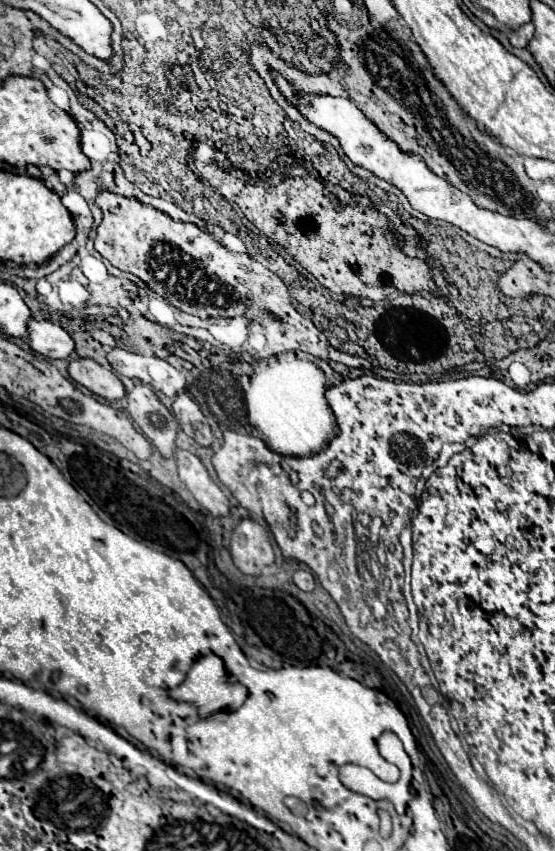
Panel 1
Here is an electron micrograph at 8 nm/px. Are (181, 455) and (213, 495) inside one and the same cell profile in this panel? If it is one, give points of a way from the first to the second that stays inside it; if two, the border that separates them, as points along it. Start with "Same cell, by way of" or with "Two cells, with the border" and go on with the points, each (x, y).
Same cell, by way of (194, 478)

